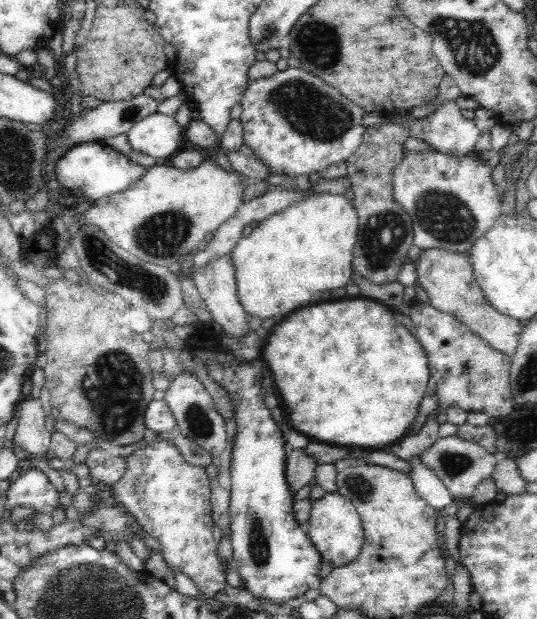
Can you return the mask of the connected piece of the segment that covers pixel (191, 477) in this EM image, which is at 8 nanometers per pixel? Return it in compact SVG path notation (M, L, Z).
M163 434L148 435L149 443L144 448L134 450L126 458L125 473L118 482L113 484L113 499L128 513L134 516L138 524L146 533L156 538L161 546L161 554L168 568L173 572L181 572L196 583L199 592L214 598L218 592L226 588L226 568L228 562L222 564L216 548L218 542L212 536L212 507L210 504L210 479L204 467L190 465L178 448L170 443Z

